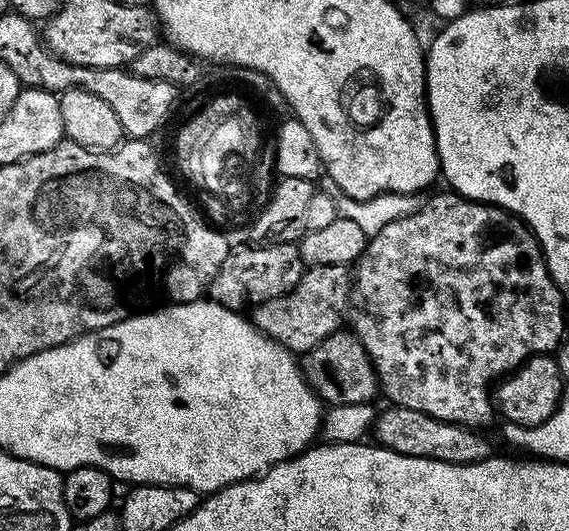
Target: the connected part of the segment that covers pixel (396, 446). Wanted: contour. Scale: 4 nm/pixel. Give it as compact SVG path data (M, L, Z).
M388 406L385 412L375 413L370 432L372 436L376 435L374 440L379 447L406 454L410 458L430 458L451 464L473 464L485 460L494 452L494 448L488 445L487 438L483 436L483 431L430 418L430 414L422 414L422 410Z

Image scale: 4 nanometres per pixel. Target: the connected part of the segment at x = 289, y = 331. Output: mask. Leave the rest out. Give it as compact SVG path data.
M347 264L308 268L294 290L251 309L250 319L259 332L293 354L309 352L322 338L341 331L350 312L354 291L354 272Z

